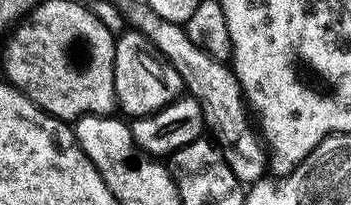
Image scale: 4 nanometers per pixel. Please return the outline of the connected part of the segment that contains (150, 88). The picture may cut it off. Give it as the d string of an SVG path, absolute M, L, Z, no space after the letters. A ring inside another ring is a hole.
M133 31L122 33L115 40L114 99L117 108L123 109L121 112L127 118L147 117L153 113L158 113L183 96L184 86L180 75L165 59L155 55L154 52L154 44L144 35Z

